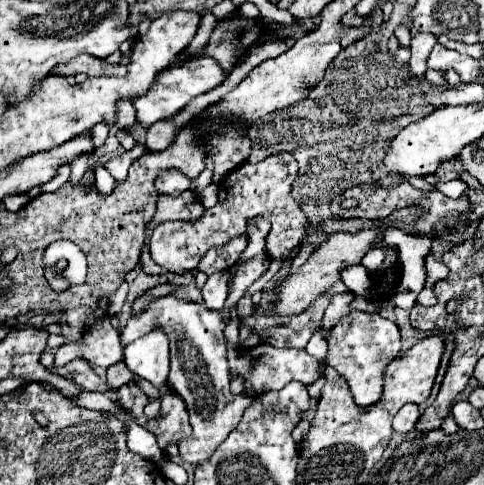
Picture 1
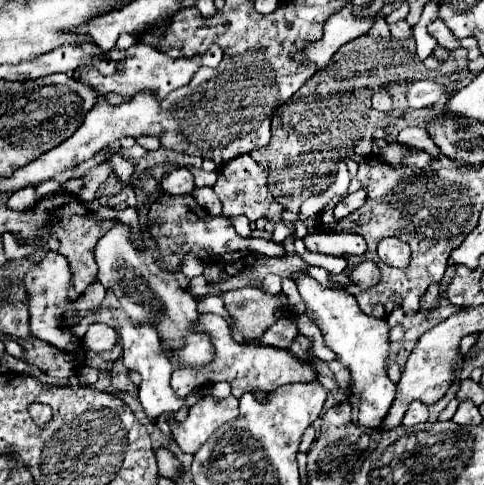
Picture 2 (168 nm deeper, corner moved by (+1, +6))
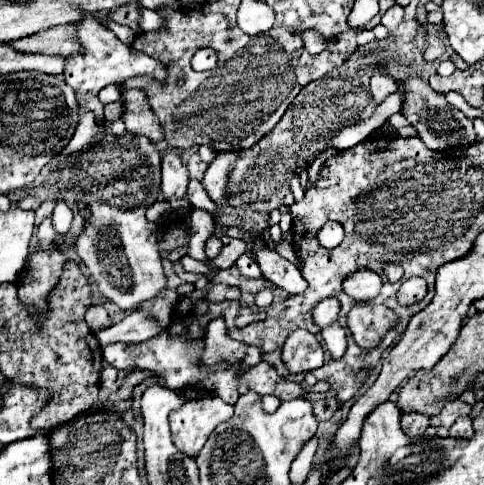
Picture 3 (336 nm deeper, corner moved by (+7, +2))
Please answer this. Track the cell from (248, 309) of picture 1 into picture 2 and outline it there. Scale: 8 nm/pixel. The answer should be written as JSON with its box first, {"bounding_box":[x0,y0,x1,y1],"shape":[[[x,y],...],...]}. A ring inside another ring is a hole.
{"bounding_box":[224,286,288,342],"shape":[[[248,286],[226,292],[224,304],[230,316],[236,320],[232,338],[236,342],[256,342],[264,330],[288,310],[288,296],[284,292],[268,294]]]}

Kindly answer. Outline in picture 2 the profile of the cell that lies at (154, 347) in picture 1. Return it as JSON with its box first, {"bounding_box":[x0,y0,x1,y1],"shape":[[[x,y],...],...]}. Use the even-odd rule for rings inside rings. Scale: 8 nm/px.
{"bounding_box":[122,328,184,418],"shape":[[[130,328],[128,334],[126,334],[126,344],[124,346],[124,354],[122,354],[122,360],[124,360],[124,366],[138,372],[142,376],[142,384],[140,384],[140,404],[146,412],[148,418],[158,418],[160,414],[172,414],[176,412],[184,400],[180,400],[174,390],[170,388],[170,374],[172,374],[172,364],[168,360],[168,354],[166,350],[162,348],[162,342],[160,342],[160,336],[156,330],[134,330]]]}

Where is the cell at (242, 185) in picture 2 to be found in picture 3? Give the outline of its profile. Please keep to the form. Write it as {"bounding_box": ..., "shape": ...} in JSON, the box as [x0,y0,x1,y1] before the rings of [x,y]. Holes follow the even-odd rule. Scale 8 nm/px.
{"bounding_box":[204,152,238,204],"shape":[[[218,152],[216,160],[210,164],[208,172],[204,174],[204,190],[208,192],[208,196],[218,202],[224,204],[226,202],[226,182],[228,182],[228,168],[236,162],[238,154],[236,152]]]}

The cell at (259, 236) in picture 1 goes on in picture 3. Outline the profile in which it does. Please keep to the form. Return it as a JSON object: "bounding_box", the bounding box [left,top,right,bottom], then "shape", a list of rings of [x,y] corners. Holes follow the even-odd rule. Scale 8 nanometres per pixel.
{"bounding_box":[186,180,214,212],"shape":[[[192,180],[188,184],[188,192],[186,192],[186,198],[190,202],[192,208],[200,208],[200,210],[208,210],[208,212],[214,212],[214,202],[208,198],[208,194],[204,192],[202,184],[198,180]]]}

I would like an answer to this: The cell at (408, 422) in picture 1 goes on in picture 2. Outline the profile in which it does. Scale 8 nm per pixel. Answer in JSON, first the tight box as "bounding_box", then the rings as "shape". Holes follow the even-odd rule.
{"bounding_box":[402,402,428,426],"shape":[[[412,402],[410,408],[406,410],[406,416],[404,416],[402,424],[404,424],[404,426],[416,426],[416,424],[426,422],[426,420],[428,420],[428,408],[426,408],[426,404],[422,404],[422,402]]]}

